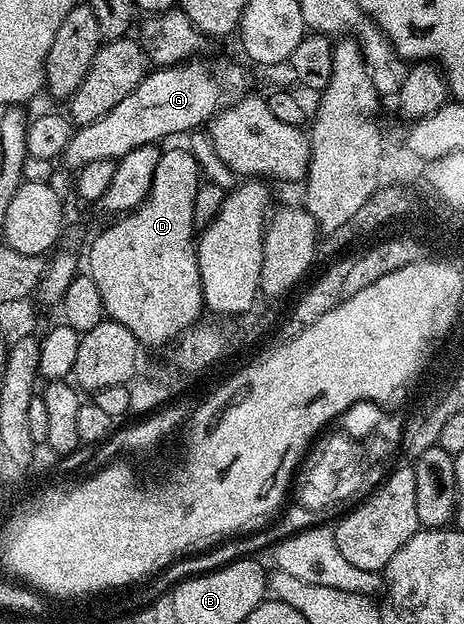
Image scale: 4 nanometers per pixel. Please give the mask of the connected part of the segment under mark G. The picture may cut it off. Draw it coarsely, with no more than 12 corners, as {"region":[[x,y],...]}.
{"region":[[234,60],[147,71],[62,151],[77,170],[193,133],[247,95]]}

